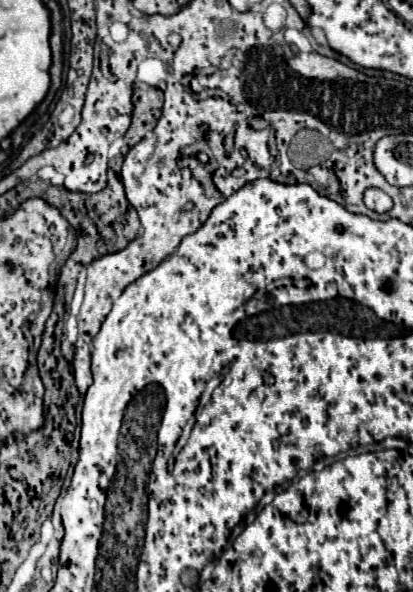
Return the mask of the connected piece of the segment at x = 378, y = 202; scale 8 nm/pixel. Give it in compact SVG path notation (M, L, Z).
M368 189L364 193L364 203L368 209L372 209L376 213L388 213L392 209L392 199L380 189Z

